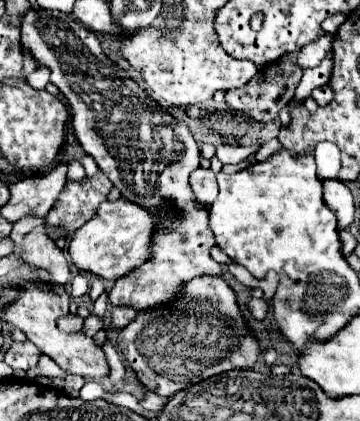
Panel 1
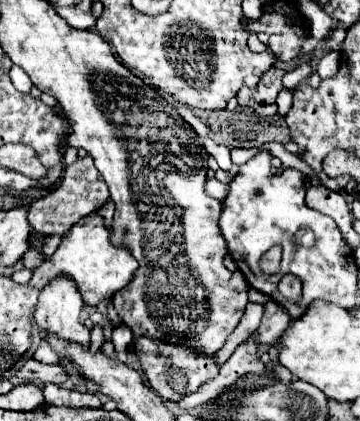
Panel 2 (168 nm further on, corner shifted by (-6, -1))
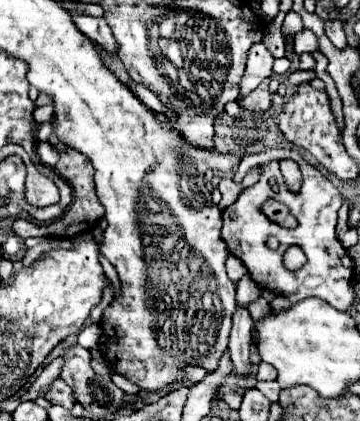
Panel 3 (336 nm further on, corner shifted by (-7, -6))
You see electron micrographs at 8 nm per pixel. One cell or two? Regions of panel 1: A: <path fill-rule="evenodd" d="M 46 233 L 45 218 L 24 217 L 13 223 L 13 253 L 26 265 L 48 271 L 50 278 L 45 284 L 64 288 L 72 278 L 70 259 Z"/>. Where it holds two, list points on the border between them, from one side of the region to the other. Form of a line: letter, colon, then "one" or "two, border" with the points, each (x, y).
A: one

